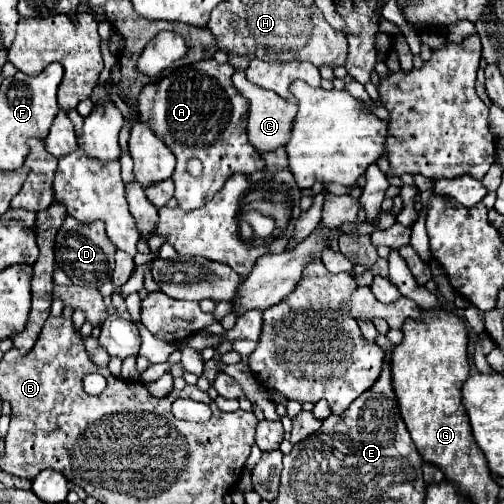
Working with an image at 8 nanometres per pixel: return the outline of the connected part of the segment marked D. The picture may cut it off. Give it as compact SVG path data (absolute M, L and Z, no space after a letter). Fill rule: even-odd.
M66 216L62 228L56 236L56 266L72 280L72 282L84 282L90 286L100 286L104 282L110 282L110 274L114 272L114 254L116 246L110 242L104 230L104 222L94 220L92 224L80 224L72 216Z

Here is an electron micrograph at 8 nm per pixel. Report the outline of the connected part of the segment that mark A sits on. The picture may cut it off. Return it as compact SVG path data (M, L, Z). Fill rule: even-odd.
M212 60L194 62L182 66L158 82L146 84L138 96L138 118L146 122L158 138L176 156L176 170L172 182L176 186L174 198L184 210L202 208L224 182L234 174L252 174L264 170L260 150L250 146L246 138L246 98L234 90L232 74L236 70L226 62L218 64ZM198 158L204 164L202 176L194 178L186 172L186 162Z

